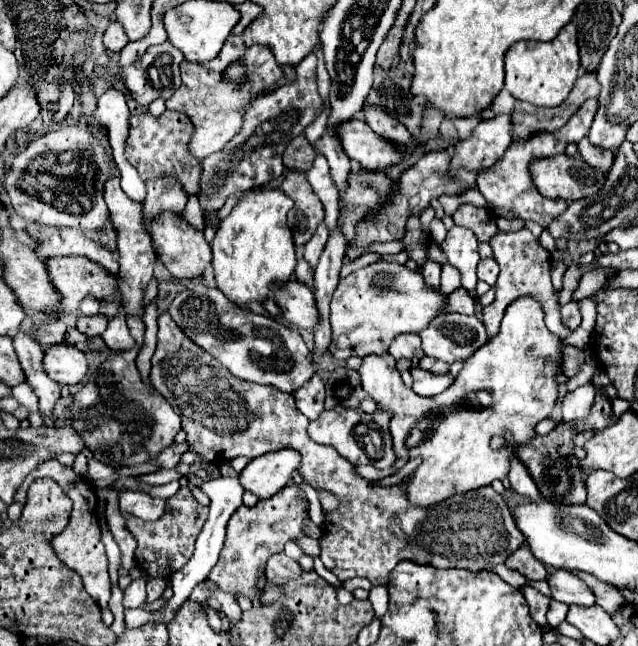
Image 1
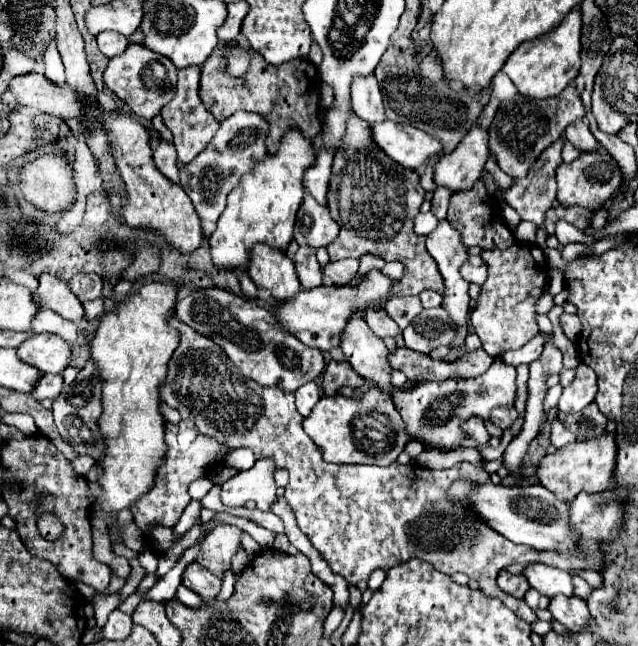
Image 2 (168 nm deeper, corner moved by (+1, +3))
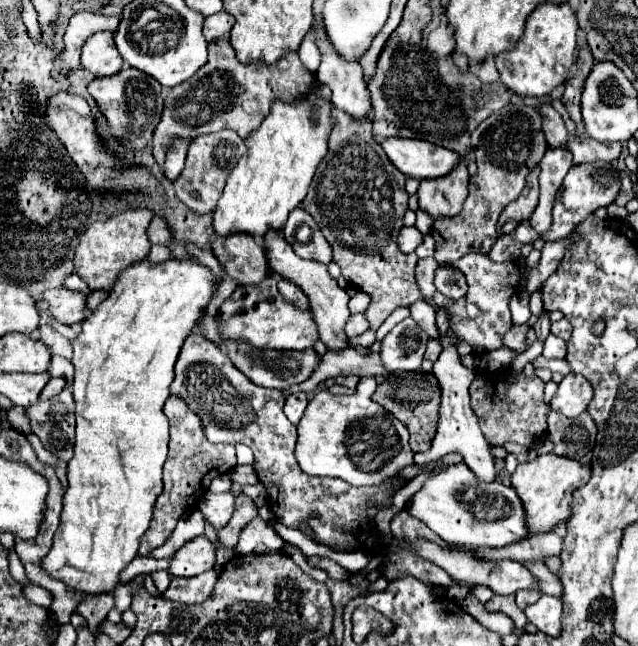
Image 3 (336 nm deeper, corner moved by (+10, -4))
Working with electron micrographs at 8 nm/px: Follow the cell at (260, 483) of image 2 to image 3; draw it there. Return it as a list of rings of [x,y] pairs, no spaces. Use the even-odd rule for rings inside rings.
[[[226,491],[226,493],[222,493],[222,495],[206,493],[206,495],[200,499],[198,509],[202,511],[204,519],[208,519],[214,529],[222,529],[222,527],[228,525],[228,521],[232,519],[234,499],[236,499],[236,497],[234,497],[232,491]]]

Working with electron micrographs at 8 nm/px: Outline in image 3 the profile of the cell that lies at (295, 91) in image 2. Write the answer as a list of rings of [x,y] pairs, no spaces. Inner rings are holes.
[[[216,39],[208,45],[208,63],[198,69],[194,79],[186,79],[172,91],[168,91],[164,99],[164,113],[154,129],[152,155],[158,165],[164,163],[164,155],[170,147],[170,139],[176,137],[198,137],[202,133],[214,133],[220,129],[234,129],[240,137],[248,137],[258,129],[262,119],[268,115],[268,107],[282,99],[284,103],[294,105],[300,97],[304,97],[314,83],[314,75],[306,71],[300,63],[298,55],[292,53],[282,57],[278,63],[260,65],[250,63],[244,65],[236,59],[236,51],[228,39]]]

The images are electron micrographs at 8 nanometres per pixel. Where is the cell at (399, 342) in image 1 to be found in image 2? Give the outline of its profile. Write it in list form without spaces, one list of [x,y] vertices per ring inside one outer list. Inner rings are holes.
[[[367,308],[365,310],[365,322],[379,338],[383,338],[383,336],[395,338],[397,334],[401,334],[401,328],[381,308]]]

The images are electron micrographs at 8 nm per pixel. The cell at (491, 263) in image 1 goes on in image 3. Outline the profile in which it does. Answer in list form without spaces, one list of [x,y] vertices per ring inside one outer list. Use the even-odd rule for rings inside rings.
[[[438,267],[434,285],[440,293],[452,299],[460,299],[462,295],[466,295],[466,277],[460,269],[454,267]]]

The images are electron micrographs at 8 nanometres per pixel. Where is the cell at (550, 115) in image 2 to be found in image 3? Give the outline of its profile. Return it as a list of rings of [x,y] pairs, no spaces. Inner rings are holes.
[[[506,105],[500,111],[494,111],[472,133],[472,149],[478,173],[470,179],[470,193],[462,211],[454,217],[436,219],[432,225],[432,237],[436,239],[434,259],[438,263],[454,263],[470,251],[488,253],[494,247],[498,239],[496,223],[502,209],[522,193],[526,175],[540,163],[544,151],[548,149],[542,135],[542,115],[538,115],[538,111],[530,105]]]

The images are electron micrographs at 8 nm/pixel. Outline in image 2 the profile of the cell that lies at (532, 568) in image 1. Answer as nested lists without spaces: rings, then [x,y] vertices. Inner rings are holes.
[[[499,572],[497,584],[499,584],[499,588],[501,588],[503,592],[507,592],[507,594],[519,598],[519,600],[521,600],[521,598],[525,596],[525,592],[529,590],[529,584],[527,584],[527,580],[523,580],[521,574],[513,576],[513,574],[509,574],[509,572]]]

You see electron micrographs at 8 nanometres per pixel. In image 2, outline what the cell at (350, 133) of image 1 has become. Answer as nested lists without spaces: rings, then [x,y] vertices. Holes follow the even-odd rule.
[[[385,120],[385,122],[373,124],[371,130],[373,130],[375,142],[379,144],[379,148],[383,148],[387,156],[395,158],[405,168],[417,170],[431,156],[443,154],[441,140],[413,126]]]

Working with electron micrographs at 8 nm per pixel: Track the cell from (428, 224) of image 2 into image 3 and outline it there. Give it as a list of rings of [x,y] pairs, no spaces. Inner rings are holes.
[[[404,227],[400,231],[398,247],[402,253],[412,253],[420,243],[422,243],[422,233],[416,227]]]

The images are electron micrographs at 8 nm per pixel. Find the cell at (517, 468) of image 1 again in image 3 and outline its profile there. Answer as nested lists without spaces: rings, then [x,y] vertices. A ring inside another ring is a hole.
[[[542,313],[542,315],[538,317],[538,321],[536,321],[532,327],[534,327],[534,331],[536,331],[538,341],[544,343],[546,337],[548,337],[548,333],[550,333],[550,319],[548,319],[548,313]]]

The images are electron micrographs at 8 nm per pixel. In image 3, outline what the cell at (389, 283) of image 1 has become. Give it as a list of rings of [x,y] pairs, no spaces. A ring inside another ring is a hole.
[[[272,277],[258,285],[240,285],[220,307],[222,337],[226,339],[248,339],[254,347],[264,349],[308,349],[320,339],[312,311],[298,309],[294,303],[282,299],[276,281]]]

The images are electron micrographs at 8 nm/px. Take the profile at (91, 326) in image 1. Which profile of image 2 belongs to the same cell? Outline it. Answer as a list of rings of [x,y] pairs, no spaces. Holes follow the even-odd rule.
[[[95,298],[95,300],[89,300],[83,304],[85,306],[85,318],[91,320],[91,318],[99,318],[103,314],[103,298]]]

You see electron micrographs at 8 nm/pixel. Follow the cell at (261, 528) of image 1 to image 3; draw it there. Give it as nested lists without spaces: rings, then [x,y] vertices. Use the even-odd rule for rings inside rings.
[[[204,535],[190,539],[180,547],[170,563],[170,573],[178,577],[194,577],[214,569],[216,565],[216,545]]]

